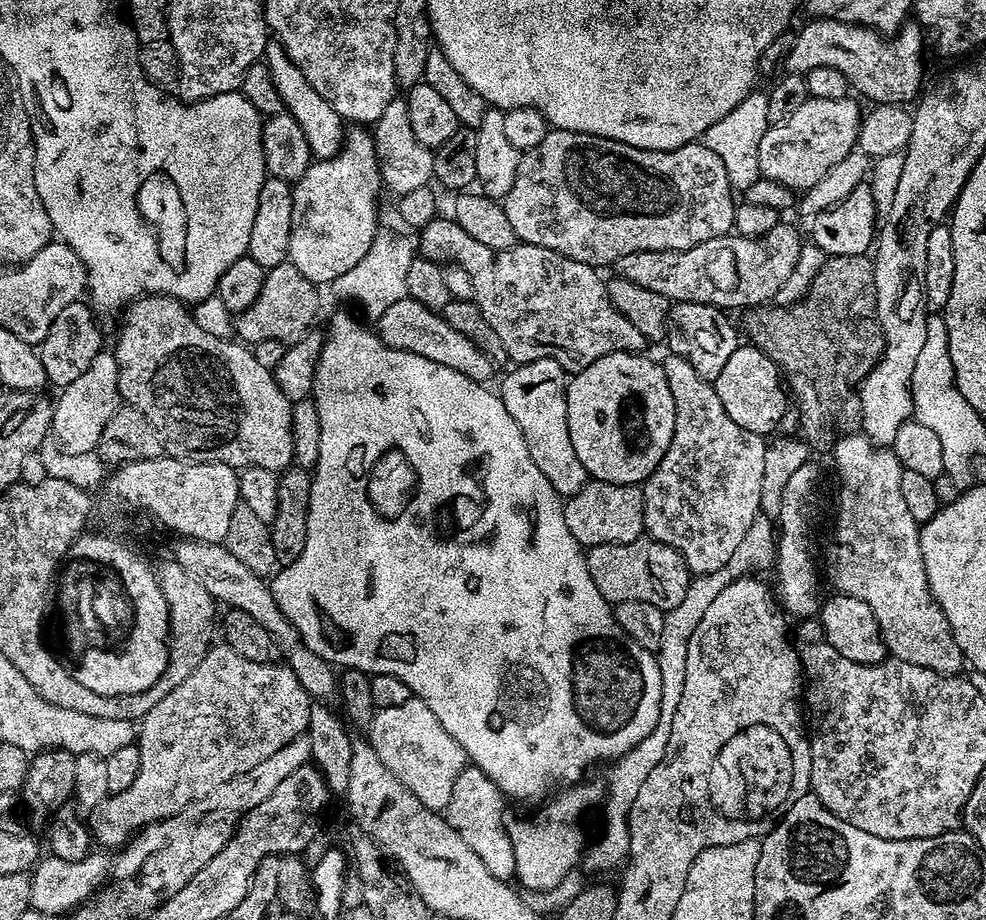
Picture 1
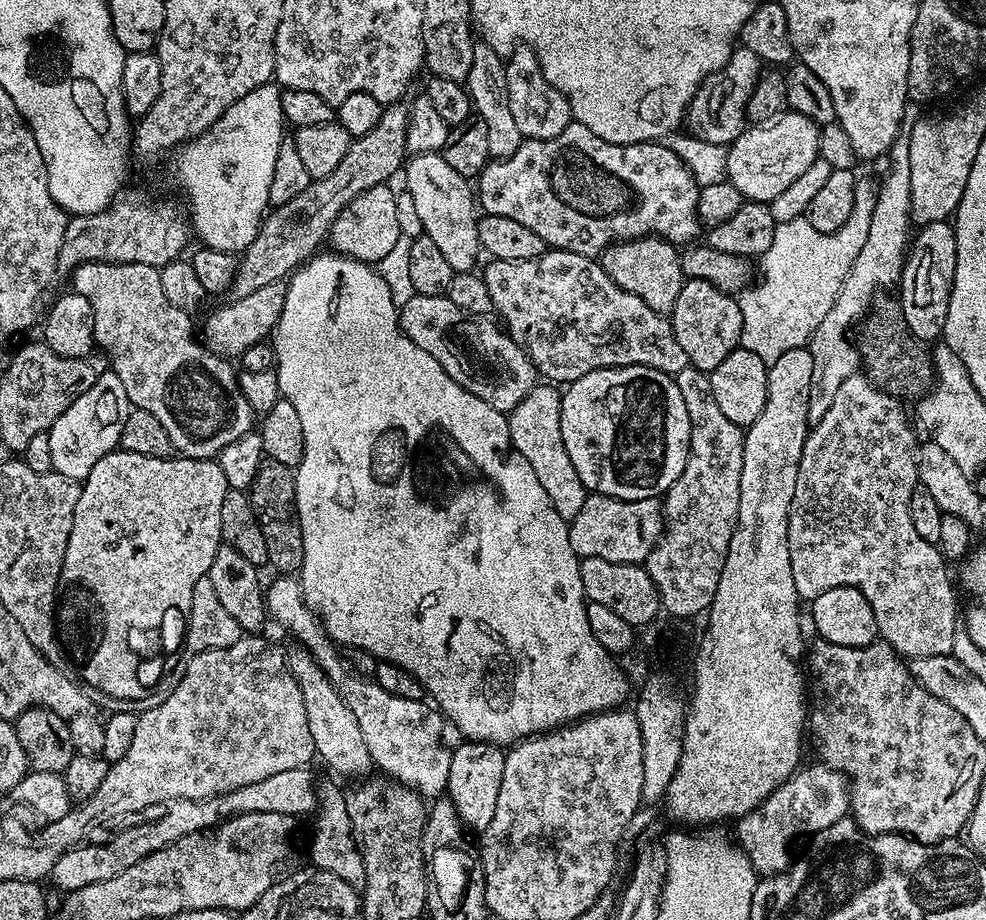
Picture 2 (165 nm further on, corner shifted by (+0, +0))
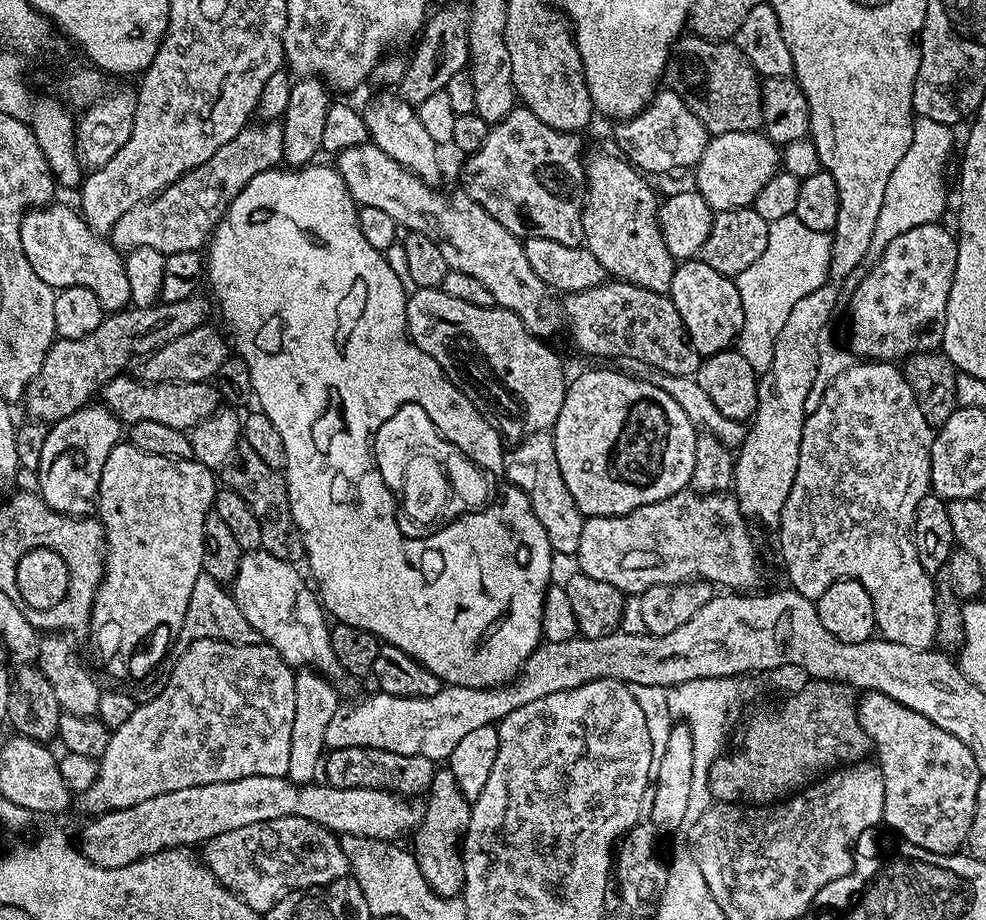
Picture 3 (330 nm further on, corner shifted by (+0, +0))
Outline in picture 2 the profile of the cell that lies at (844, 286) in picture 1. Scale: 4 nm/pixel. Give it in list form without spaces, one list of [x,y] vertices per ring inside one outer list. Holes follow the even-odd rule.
[[[880,294],[872,301],[868,321],[861,326],[860,338],[858,337],[863,375],[876,388],[881,388],[894,397],[923,396],[931,388],[934,379],[931,351],[909,332],[906,318],[900,309],[900,301],[895,295]]]

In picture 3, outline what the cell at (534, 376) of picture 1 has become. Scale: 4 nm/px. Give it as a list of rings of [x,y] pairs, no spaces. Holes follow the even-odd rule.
[[[551,431],[535,432],[525,436],[515,445],[516,448],[508,457],[503,457],[502,472],[507,483],[518,486],[528,496],[530,506],[542,526],[546,536],[550,538],[552,551],[557,557],[575,557],[578,542],[582,538],[582,526],[585,517],[578,510],[578,502],[570,495],[566,481],[562,478],[562,470],[558,470],[558,454],[554,454],[554,438]]]

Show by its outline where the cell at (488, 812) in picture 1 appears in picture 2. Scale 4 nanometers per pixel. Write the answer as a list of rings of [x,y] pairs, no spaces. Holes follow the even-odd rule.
[[[465,739],[464,744],[452,748],[450,758],[450,778],[446,789],[447,799],[452,799],[451,811],[460,815],[461,821],[472,828],[482,830],[494,818],[498,802],[498,790],[502,786],[502,770],[505,749],[498,744],[487,744],[481,740]]]

